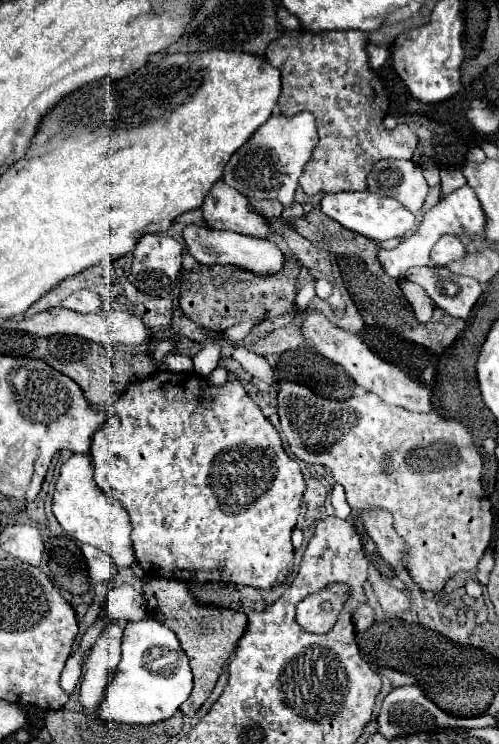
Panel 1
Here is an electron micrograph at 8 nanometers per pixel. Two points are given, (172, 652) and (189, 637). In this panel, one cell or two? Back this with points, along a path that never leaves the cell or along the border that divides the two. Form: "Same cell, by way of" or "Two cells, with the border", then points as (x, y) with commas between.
Two cells, with the border (166, 626), (178, 636), (178, 640), (180, 640), (180, 644), (189, 658), (189, 665), (193, 674), (191, 694), (180, 706), (179, 713)

